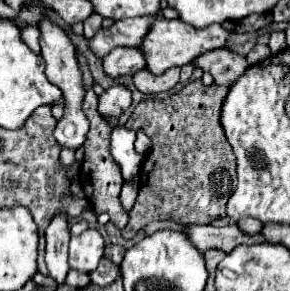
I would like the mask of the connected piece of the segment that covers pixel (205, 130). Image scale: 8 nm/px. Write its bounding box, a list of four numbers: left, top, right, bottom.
[122,79,236,239]

